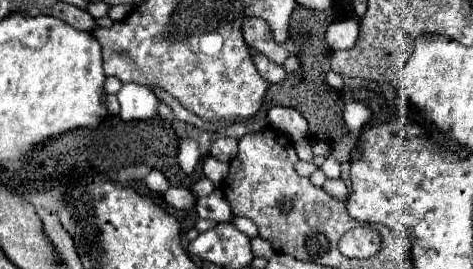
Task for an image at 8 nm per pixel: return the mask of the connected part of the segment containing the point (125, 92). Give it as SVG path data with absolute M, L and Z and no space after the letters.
M123 83L117 93L121 105L121 119L151 119L157 115L157 97L145 85L137 83Z

